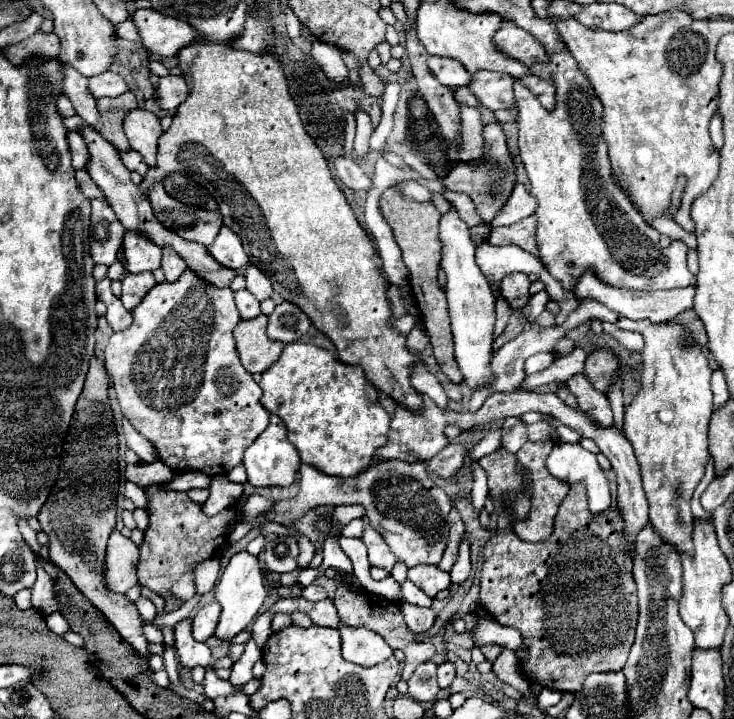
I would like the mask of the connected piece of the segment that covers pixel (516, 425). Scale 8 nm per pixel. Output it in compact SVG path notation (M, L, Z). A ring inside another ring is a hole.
M507 418L501 432L501 446L507 452L517 452L527 442L527 426L521 418Z

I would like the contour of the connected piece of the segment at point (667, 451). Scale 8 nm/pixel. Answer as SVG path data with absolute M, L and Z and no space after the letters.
M619 318L615 322L617 328L621 330L631 330L639 332L645 338L645 352L643 352L643 386L635 400L629 404L625 410L625 426L623 432L627 440L631 442L635 456L641 466L641 478L643 478L643 488L647 492L649 500L649 522L659 534L659 538L665 544L675 546L679 554L691 554L693 544L691 544L691 532L693 532L693 514L691 514L691 496L693 490L697 488L699 480L703 478L705 472L705 462L709 456L707 450L707 426L709 426L709 416L713 414L713 394L709 388L711 380L711 368L707 362L707 356L695 348L695 346L685 346L683 334L687 332L685 326L681 324L651 324L647 320L643 322L633 322L627 318Z

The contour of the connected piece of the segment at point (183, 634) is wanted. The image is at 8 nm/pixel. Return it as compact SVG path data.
M189 620L179 622L177 628L175 628L175 650L177 650L179 664L185 670L193 670L195 666L203 666L205 668L205 666L209 666L213 662L209 646L193 640L191 622Z

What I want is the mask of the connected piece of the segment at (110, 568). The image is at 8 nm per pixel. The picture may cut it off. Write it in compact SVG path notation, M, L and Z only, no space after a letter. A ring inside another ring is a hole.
M113 532L105 554L105 584L111 592L125 594L137 584L135 566L139 562L139 548L121 532Z

